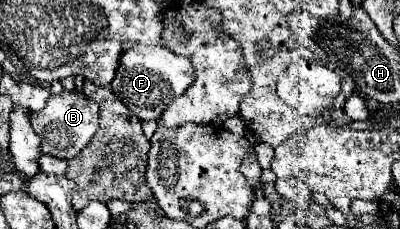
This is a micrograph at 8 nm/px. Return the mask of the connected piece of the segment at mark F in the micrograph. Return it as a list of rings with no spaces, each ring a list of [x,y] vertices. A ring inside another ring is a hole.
[[[124,43],[124,55],[120,55],[120,67],[116,69],[112,91],[132,111],[132,115],[136,115],[140,121],[150,121],[160,119],[168,103],[172,103],[174,97],[182,95],[192,85],[192,81],[194,71],[188,57],[176,55],[162,45]],[[168,81],[174,81],[174,87],[168,87]]]

